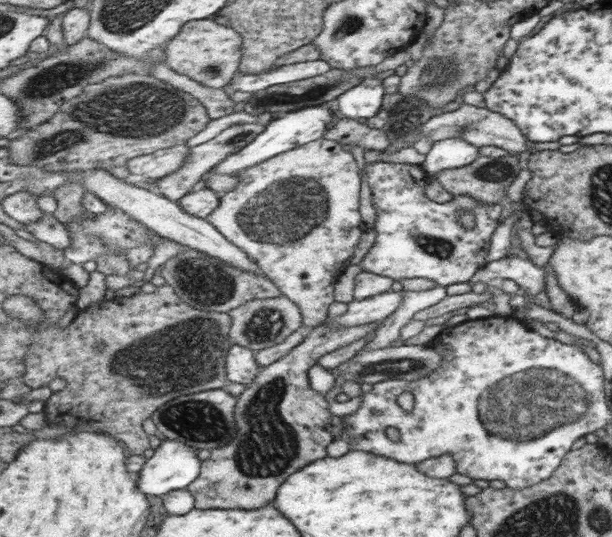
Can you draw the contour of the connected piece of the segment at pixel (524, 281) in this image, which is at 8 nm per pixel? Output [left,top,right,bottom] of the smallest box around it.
[468,255,545,297]

